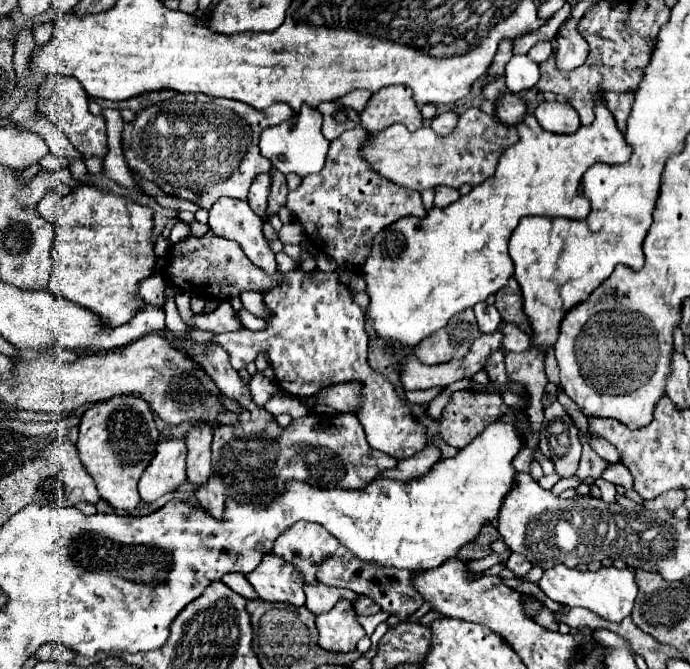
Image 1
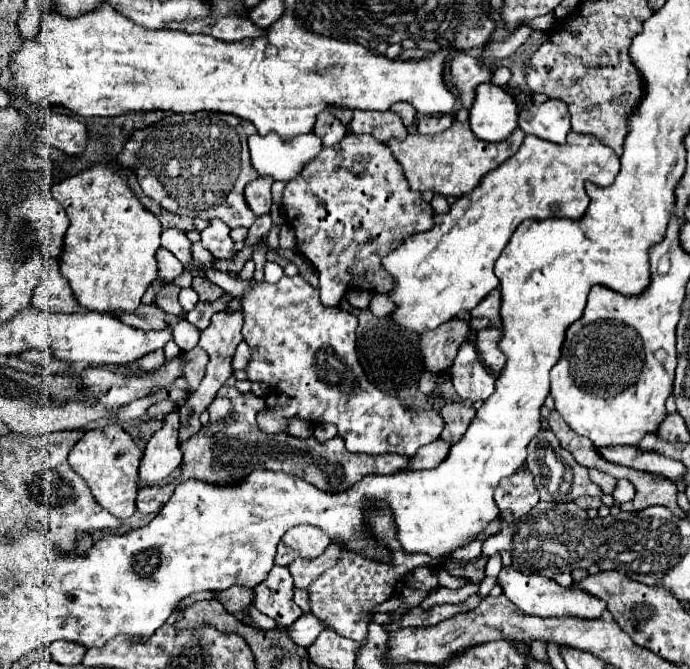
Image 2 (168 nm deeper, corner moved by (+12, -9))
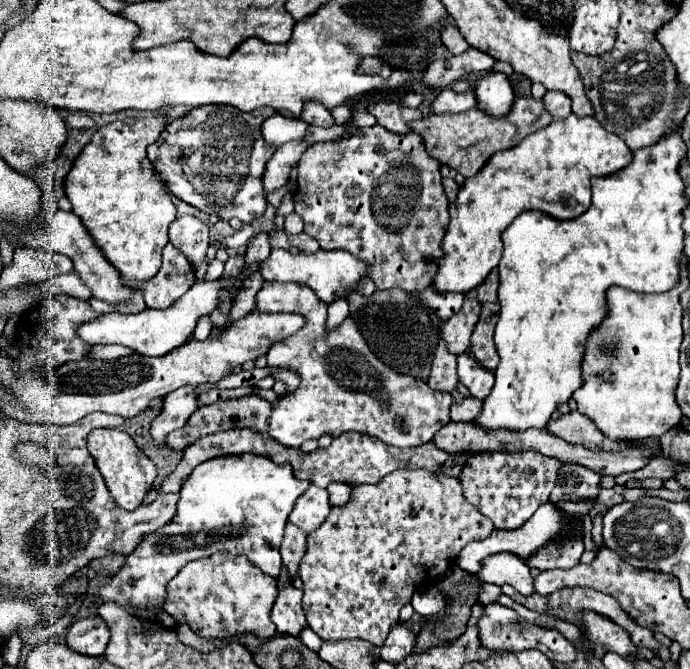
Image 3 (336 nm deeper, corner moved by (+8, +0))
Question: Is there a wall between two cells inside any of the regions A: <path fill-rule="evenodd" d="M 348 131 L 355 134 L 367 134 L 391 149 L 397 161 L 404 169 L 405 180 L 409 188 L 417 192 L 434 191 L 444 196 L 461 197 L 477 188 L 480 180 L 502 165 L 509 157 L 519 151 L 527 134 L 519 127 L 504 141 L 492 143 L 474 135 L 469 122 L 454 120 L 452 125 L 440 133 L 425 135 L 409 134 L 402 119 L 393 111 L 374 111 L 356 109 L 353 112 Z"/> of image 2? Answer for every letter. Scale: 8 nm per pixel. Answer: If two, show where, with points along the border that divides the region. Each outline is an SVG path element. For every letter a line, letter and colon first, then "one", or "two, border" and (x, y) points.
A: two, border (409, 134), (402, 139), (392, 137), (387, 141), (387, 144)

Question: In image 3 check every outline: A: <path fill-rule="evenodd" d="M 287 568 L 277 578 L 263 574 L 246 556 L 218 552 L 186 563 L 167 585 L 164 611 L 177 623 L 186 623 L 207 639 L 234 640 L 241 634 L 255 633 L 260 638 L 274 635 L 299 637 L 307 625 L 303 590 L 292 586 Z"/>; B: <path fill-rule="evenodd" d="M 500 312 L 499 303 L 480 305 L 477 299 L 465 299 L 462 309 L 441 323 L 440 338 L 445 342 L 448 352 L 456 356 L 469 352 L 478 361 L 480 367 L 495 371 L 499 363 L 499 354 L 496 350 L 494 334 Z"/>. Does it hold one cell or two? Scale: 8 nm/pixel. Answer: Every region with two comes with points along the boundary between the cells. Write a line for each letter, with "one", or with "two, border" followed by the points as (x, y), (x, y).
A: two, border (276, 578), (276, 596), (272, 602), (269, 615), (278, 633)
B: two, border (482, 305), (470, 336), (468, 351)

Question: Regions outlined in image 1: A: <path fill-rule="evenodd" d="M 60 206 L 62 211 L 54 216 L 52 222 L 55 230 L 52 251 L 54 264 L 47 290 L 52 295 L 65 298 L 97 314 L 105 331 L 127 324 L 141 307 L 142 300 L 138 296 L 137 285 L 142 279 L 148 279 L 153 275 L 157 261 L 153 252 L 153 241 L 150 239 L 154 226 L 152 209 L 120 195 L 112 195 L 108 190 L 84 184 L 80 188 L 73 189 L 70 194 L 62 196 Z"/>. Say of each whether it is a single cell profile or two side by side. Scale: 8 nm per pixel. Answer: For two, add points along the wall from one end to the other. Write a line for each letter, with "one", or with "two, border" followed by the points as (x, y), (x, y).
A: one

